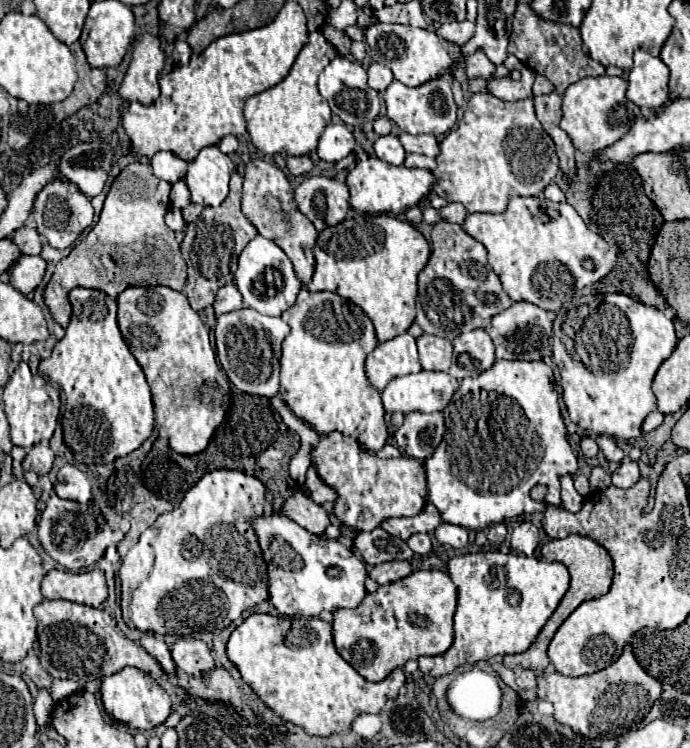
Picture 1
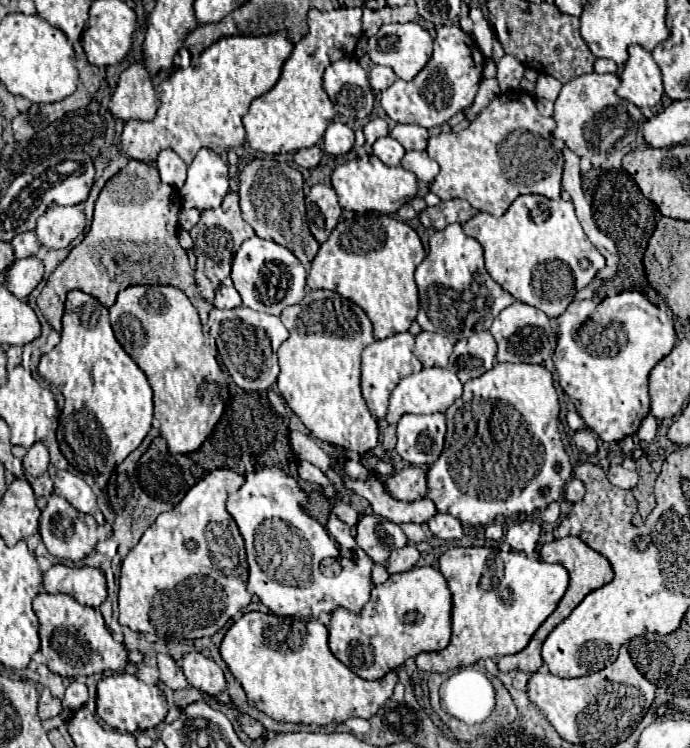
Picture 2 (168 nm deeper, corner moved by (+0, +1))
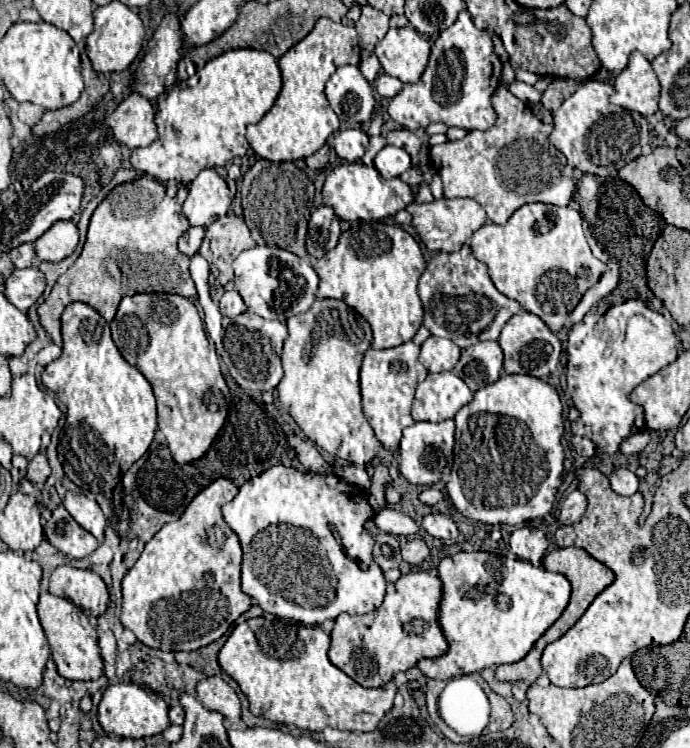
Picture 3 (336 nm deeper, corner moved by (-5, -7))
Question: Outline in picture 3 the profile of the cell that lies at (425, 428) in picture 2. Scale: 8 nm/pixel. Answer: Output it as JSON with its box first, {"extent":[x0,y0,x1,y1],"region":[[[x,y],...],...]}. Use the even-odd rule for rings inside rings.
{"extent":[400,420,454,488],"region":[[[454,420],[444,422],[414,422],[412,426],[404,428],[404,436],[400,440],[400,474],[424,488],[446,480],[452,468],[452,448],[454,448]]]}

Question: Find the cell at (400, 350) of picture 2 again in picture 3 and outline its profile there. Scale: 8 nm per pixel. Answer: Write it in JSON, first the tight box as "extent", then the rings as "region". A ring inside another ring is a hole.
{"extent":[360,342,428,454],"region":[[[404,342],[396,348],[374,350],[370,348],[364,354],[362,370],[360,370],[360,386],[362,386],[362,408],[364,416],[376,432],[376,438],[396,454],[402,428],[414,424],[410,416],[410,406],[414,398],[414,390],[418,382],[428,374],[428,370],[418,362],[420,346],[414,342]]]}

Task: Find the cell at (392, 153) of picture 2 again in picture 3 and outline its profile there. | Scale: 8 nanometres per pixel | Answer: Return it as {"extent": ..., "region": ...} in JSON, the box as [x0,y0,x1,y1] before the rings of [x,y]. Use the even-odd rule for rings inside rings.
{"extent":[374,146,412,178],"region":[[[384,146],[374,158],[374,166],[384,178],[396,178],[402,172],[406,172],[412,166],[412,162],[406,150],[396,146]]]}

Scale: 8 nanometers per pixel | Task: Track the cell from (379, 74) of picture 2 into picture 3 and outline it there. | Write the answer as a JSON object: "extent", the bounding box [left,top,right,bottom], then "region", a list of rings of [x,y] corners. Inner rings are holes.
{"extent":[374,74,402,98],"region":[[[380,74],[374,82],[374,88],[376,92],[382,96],[382,98],[394,98],[400,90],[402,90],[402,82],[394,76],[388,76],[388,74]]]}

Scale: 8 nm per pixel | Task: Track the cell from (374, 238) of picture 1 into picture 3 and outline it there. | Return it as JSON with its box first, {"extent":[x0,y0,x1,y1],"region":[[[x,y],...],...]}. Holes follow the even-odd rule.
{"extent":[316,222,426,348],"region":[[[354,222],[342,232],[338,246],[316,260],[320,298],[344,300],[368,320],[374,332],[372,348],[394,348],[416,334],[422,326],[424,308],[418,296],[418,278],[426,262],[420,244],[400,226],[382,222]]]}

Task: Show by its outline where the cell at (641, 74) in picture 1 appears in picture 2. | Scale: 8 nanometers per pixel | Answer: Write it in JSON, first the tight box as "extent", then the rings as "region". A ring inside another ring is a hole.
{"extent":[619,46,663,108],"region":[[[641,46],[629,48],[629,60],[625,62],[619,80],[619,98],[633,102],[639,108],[651,108],[663,98],[661,70],[651,58],[651,52],[643,50]]]}

